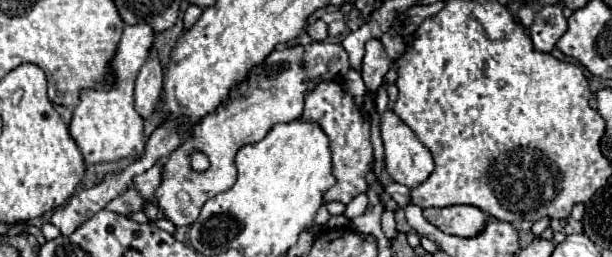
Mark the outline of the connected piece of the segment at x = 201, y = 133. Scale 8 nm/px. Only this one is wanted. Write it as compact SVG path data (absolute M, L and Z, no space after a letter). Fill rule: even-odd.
M310 43L310 45L296 45L296 47L286 47L282 51L272 51L266 61L262 61L262 65L256 65L254 69L250 69L248 73L248 81L240 81L232 93L218 105L216 111L208 113L206 117L202 117L194 127L190 127L188 137L184 139L184 143L174 149L174 153L168 155L166 163L164 163L164 171L162 171L162 183L154 193L156 205L158 209L162 209L162 213L166 215L168 221L172 221L176 227L182 225L192 225L198 219L198 213L202 209L202 205L214 197L214 193L222 193L226 189L230 189L230 185L234 185L236 181L236 167L234 167L234 157L238 153L238 149L246 143L254 143L260 141L262 137L266 137L266 133L276 125L276 123L286 123L286 121L296 121L302 115L304 109L304 95L306 91L314 89L318 81L330 81L330 79L342 79L350 69L348 63L348 55L342 49L342 45L338 43ZM194 153L204 153L210 161L210 167L206 171L194 171L190 167L190 157Z

